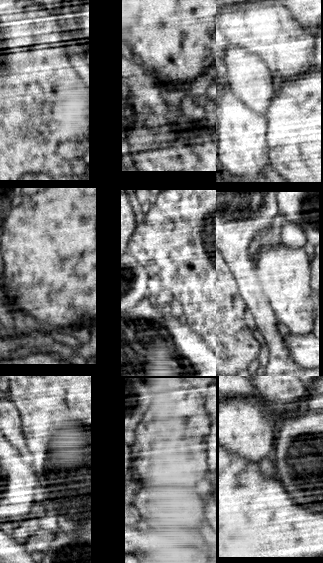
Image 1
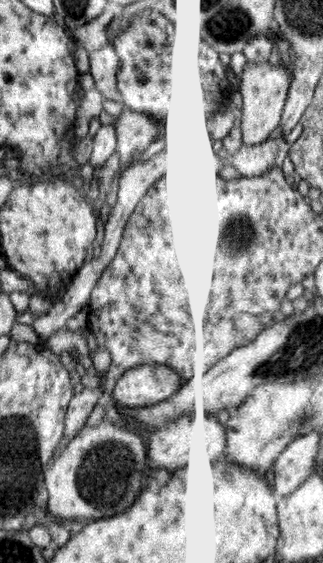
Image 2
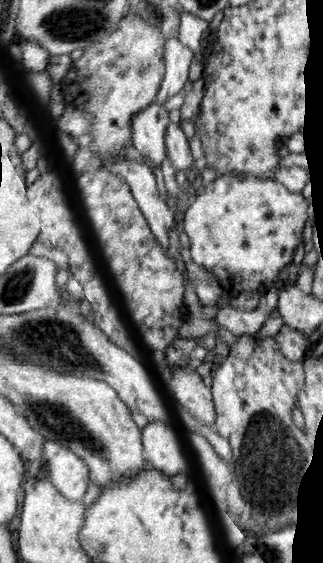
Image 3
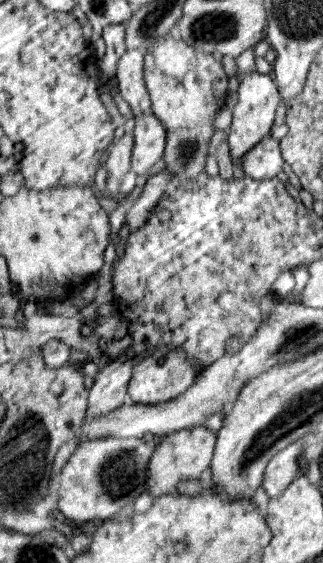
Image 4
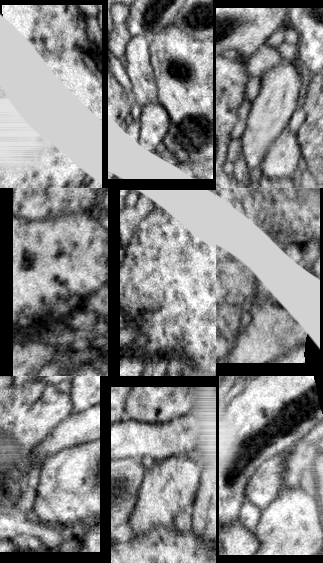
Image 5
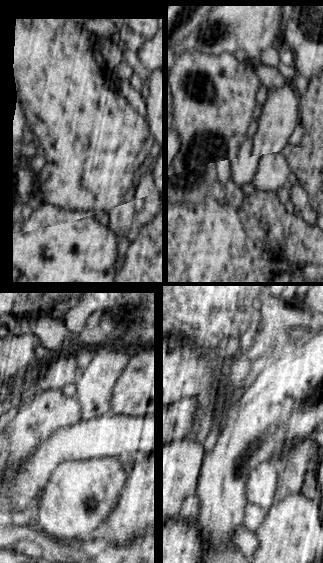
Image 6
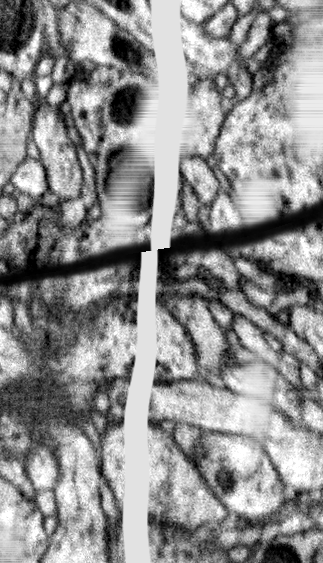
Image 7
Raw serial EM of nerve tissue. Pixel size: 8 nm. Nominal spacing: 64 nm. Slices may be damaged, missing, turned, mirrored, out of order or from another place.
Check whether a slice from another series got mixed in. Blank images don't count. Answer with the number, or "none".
none

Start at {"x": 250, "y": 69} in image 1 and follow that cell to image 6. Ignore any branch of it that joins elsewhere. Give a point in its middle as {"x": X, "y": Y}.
{"x": 260, "y": 489}

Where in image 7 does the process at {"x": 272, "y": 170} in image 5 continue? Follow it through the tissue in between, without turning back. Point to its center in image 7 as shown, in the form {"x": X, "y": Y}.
{"x": 30, "y": 177}

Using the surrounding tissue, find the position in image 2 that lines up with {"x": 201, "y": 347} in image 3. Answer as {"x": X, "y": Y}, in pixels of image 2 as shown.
{"x": 83, "y": 352}

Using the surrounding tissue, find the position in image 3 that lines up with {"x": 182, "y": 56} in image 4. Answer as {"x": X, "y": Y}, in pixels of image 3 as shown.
{"x": 119, "y": 48}

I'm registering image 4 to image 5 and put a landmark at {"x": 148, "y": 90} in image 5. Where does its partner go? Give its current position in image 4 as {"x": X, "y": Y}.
{"x": 144, "y": 107}

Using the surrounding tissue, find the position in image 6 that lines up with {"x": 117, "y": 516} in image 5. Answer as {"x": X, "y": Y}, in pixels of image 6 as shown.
{"x": 101, "y": 513}

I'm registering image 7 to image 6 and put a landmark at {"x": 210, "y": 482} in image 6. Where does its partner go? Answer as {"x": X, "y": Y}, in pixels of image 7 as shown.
{"x": 89, "y": 462}

